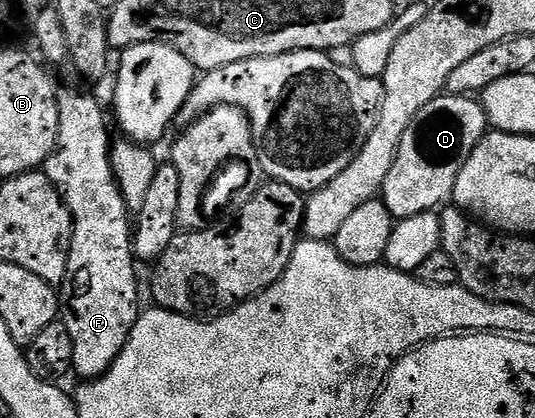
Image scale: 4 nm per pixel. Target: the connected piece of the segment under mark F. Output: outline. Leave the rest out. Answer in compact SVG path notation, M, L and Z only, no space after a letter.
M59 89L57 96L60 128L56 136L56 148L48 156L44 173L60 192L74 221L68 272L60 287L60 321L68 328L68 336L72 336L73 373L78 373L79 379L93 380L112 368L140 313L138 274L134 271L136 259L132 245L132 211L127 208L118 182L114 179L110 163L112 137L106 131L106 114L101 104L82 90Z

